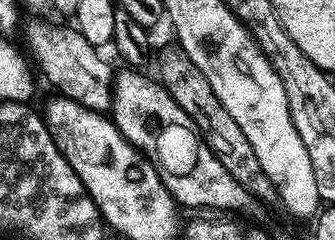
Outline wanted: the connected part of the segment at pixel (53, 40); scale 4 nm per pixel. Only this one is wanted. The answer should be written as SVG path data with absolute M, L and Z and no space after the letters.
M28 21L24 25L24 45L27 56L36 60L35 68L53 85L55 92L69 97L82 107L95 113L104 113L112 108L112 82L114 69L104 62L97 46L86 43L86 39L71 24L55 25L52 21Z

